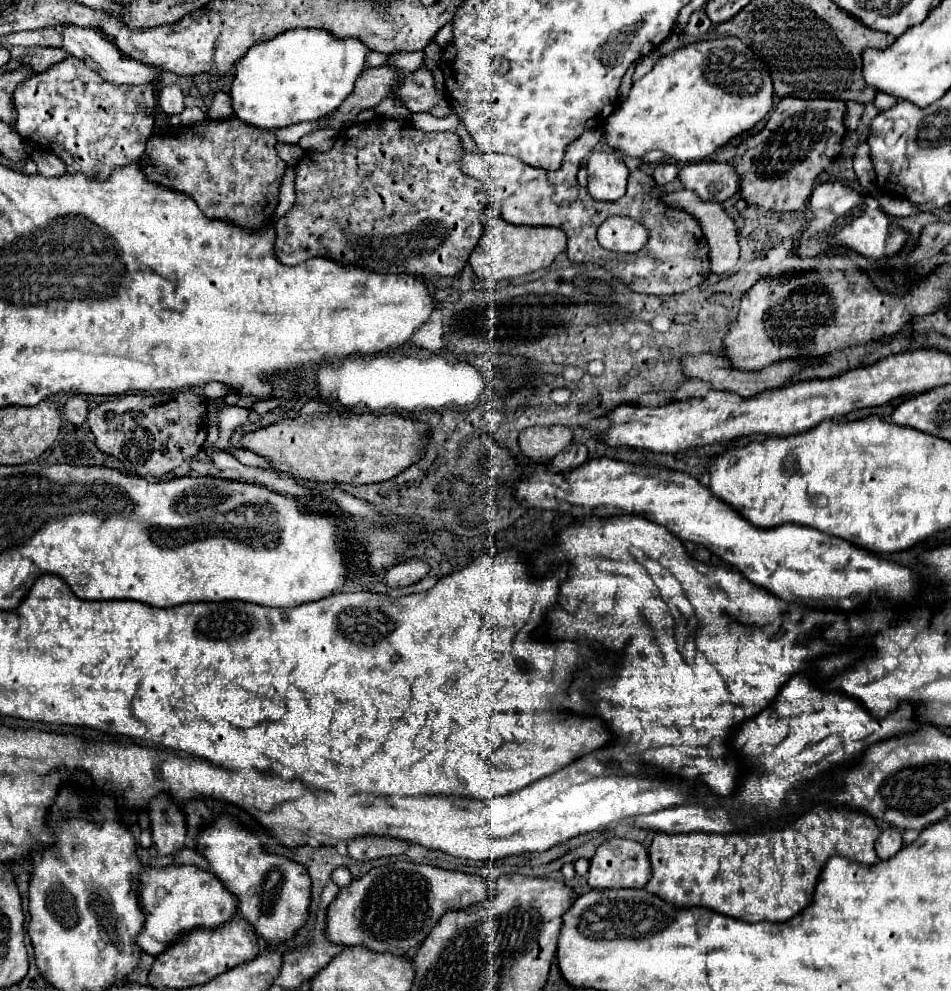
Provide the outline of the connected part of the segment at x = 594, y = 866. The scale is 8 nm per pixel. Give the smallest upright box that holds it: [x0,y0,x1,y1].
[588,838,650,890]

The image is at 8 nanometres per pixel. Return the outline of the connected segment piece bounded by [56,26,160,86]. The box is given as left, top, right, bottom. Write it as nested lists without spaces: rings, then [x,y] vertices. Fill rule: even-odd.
[[[56,26],[56,30],[60,32],[62,38],[62,48],[68,50],[72,56],[84,60],[90,68],[94,68],[104,80],[112,82],[112,84],[154,84],[160,78],[160,72],[154,66],[124,58],[118,48],[114,46],[114,42],[110,38],[104,38],[104,34],[100,34],[98,30],[88,30],[88,28],[80,28],[80,26]]]

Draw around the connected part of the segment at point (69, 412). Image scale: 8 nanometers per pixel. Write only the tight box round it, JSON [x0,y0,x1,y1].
[64,396,88,424]

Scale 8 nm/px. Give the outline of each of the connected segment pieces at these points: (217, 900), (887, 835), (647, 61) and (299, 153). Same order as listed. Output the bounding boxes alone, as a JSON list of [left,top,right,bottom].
[[138,866,238,956],[876,828,902,860],[632,52,660,82],[276,144,304,166]]

